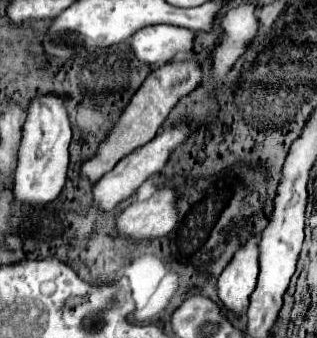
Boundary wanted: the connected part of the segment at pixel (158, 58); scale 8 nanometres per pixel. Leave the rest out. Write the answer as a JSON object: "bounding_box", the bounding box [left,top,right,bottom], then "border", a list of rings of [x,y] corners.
{"bounding_box":[131,25,193,65],"border":[[[149,25],[131,37],[135,57],[149,65],[165,65],[175,53],[193,49],[193,31],[173,25]]]}

